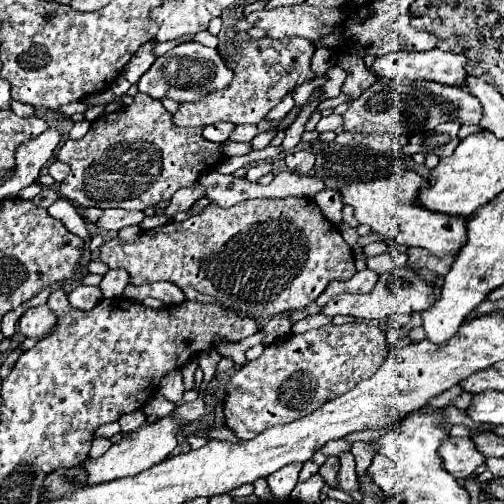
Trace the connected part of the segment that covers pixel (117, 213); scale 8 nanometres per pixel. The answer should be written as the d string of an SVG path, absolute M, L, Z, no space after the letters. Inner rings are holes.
M104 209L102 217L96 221L102 229L124 229L130 225L138 225L142 221L142 211L124 211L124 209Z

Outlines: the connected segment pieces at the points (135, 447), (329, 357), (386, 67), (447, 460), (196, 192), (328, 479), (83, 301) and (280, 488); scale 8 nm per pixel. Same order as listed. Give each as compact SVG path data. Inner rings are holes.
M198 397L194 403L180 405L180 409L176 409L172 417L158 419L152 425L148 423L148 425L142 425L140 429L136 429L132 433L126 433L122 437L122 441L114 443L102 457L86 459L82 463L82 469L86 471L86 481L80 485L98 485L98 483L106 483L106 481L120 479L120 477L132 477L132 475L138 475L138 473L154 467L156 463L164 461L166 455L170 455L172 449L176 447L176 433L180 431L180 427L200 421L204 415L206 415L206 403L202 397Z
M360 321L346 325L324 325L288 339L270 343L262 355L236 369L224 385L222 411L224 425L238 439L252 439L264 427L292 423L314 413L326 401L354 389L360 381L372 377L388 355L386 335L376 325Z
M430 49L430 51L422 51L422 53L414 53L414 51L396 51L396 53L386 53L382 57L376 57L376 61L372 63L370 71L376 77L386 77L386 79L410 79L410 81L436 81L436 83L444 83L444 85L464 85L464 77L466 77L466 67L468 59L464 55L458 53L450 53L450 51L440 51L440 49Z
M448 437L440 445L438 455L444 469L456 479L466 479L484 465L484 457L476 451L470 437Z
M202 185L182 187L182 189L178 189L178 191L172 195L172 199L170 199L172 207L166 207L164 213L172 217L172 215L178 213L178 211L188 211L188 209L190 209L198 199L202 199L202 197L206 197L206 189L204 189Z
M328 457L326 463L320 467L320 477L324 479L326 485L336 487L336 477L338 477L338 469L340 469L340 461L336 457Z
M78 285L70 295L68 295L68 301L72 307L76 309L92 309L98 301L102 299L102 293L98 287L84 287L84 285Z
M296 463L296 465L288 465L288 467L280 469L280 473L268 475L266 481L268 481L268 487L270 487L272 495L278 497L278 499L282 499L282 501L284 499L290 499L290 493L292 493L292 489L298 483L300 469L302 469L302 465Z

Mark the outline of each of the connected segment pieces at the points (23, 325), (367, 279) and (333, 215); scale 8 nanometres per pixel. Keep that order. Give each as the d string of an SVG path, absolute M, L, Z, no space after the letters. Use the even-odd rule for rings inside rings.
M38 305L30 307L22 317L20 317L20 331L26 337L42 337L52 325L56 325L56 315L48 309L48 305Z
M370 269L358 271L348 281L330 281L328 287L324 289L324 293L316 299L316 303L320 307L324 307L332 297L336 297L340 293L370 293L372 287L376 285L376 281L378 281L378 275L374 271L370 271Z
M322 189L314 195L314 201L318 203L320 211L324 213L324 217L328 221L332 221L334 225L338 225L342 221L342 199L340 199L338 191Z

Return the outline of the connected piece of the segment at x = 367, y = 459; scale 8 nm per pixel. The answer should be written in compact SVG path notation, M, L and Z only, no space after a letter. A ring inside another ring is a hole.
M352 443L352 455L356 457L356 472L357 475L362 476L370 467L374 455L376 455L376 449L372 447L372 443Z

